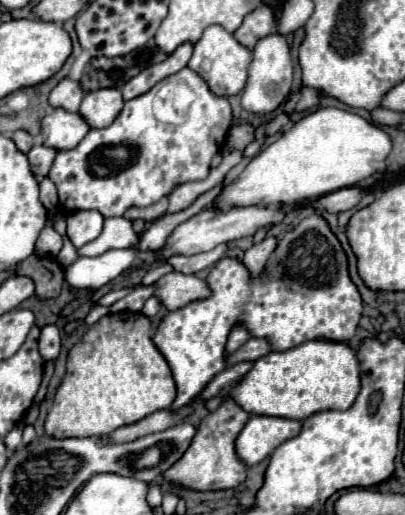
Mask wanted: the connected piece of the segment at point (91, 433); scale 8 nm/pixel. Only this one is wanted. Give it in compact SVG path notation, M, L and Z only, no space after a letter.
M130 311L104 315L92 327L88 327L84 337L70 349L70 353L74 351L78 355L68 355L66 359L66 375L54 395L52 409L46 415L46 435L56 439L102 437L122 425L132 425L144 419L146 415L156 413L160 409L168 409L172 405L172 401L176 399L176 385L166 359L160 355L160 351L150 339L150 329L152 327L148 317Z

